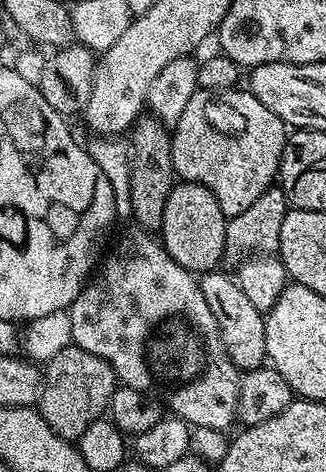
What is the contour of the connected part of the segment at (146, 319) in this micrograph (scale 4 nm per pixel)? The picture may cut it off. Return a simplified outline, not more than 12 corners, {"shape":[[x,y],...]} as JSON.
{"shape":[[149,229],[72,307],[73,345],[189,425],[227,431],[242,372],[199,279]]}

